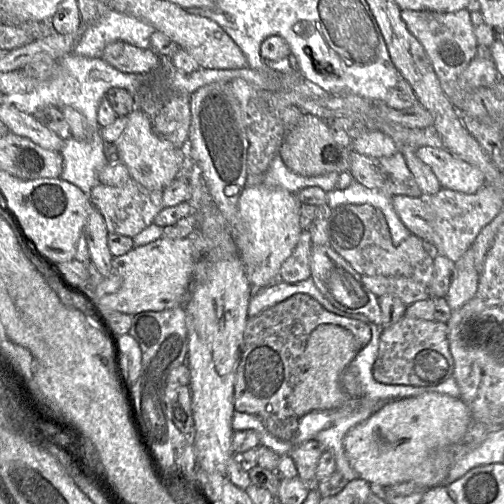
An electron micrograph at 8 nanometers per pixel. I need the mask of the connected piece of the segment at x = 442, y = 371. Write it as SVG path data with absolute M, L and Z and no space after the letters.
M405 315L395 324L383 327L373 366L373 376L377 381L407 386L435 386L451 377L453 369L447 323Z

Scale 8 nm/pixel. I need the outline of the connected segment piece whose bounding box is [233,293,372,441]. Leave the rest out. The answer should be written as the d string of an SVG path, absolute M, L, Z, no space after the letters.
M304 293L294 294L247 319L243 353L234 385L234 410L258 417L267 431L278 439L289 441L298 430L300 418L291 409L289 397L302 368L302 356L308 338L321 324L334 324L349 330L361 348L371 340L372 332L368 322L329 312Z

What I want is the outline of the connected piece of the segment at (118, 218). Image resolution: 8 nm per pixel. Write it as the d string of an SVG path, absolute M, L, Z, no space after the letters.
M131 178L123 186L97 184L89 194L94 206L104 217L108 233L134 238L154 223L158 213L164 208L163 190L149 190Z

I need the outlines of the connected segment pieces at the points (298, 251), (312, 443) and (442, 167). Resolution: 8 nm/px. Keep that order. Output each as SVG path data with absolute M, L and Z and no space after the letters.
M303 229L291 255L281 265L280 280L294 284L311 277L311 246L311 233L309 229Z
M314 439L296 445L288 452L295 462L299 478L309 490L318 488L316 468L324 452L323 445Z
M417 147L416 156L432 169L442 188L473 194L485 185L485 176L477 167L445 148Z

